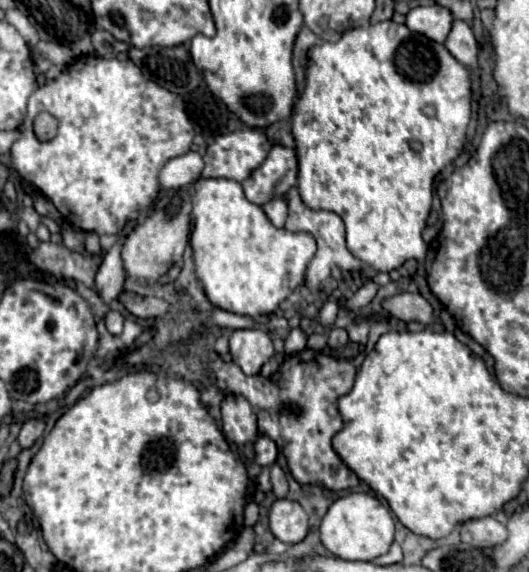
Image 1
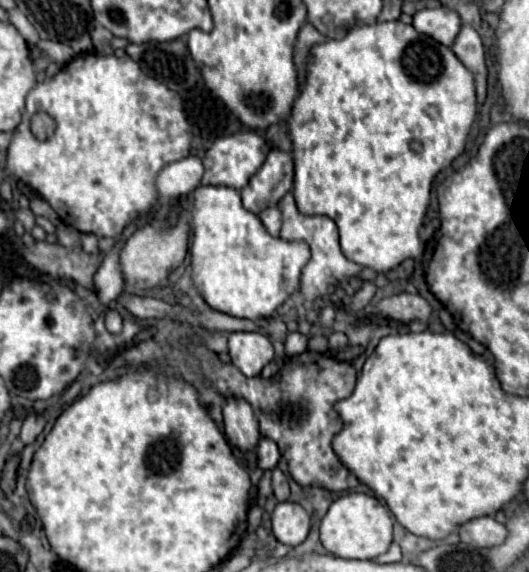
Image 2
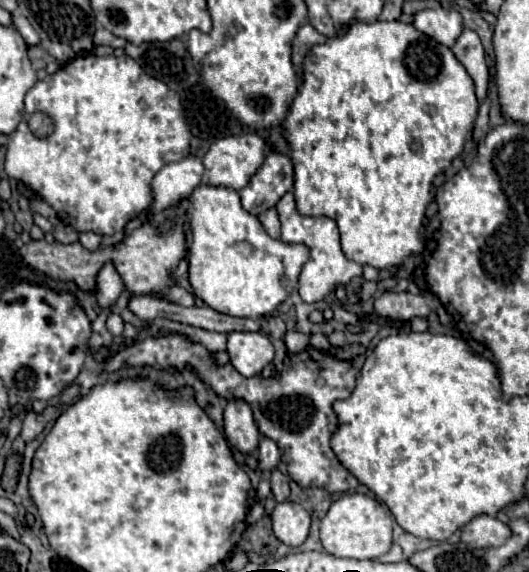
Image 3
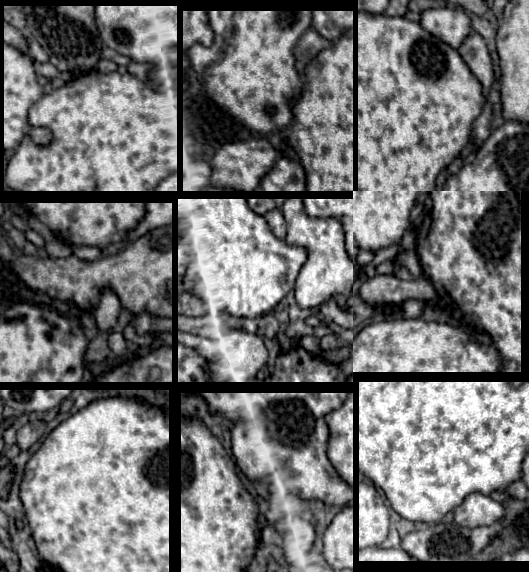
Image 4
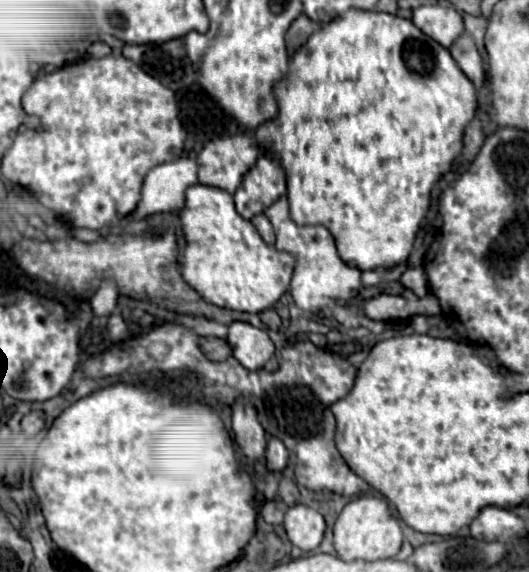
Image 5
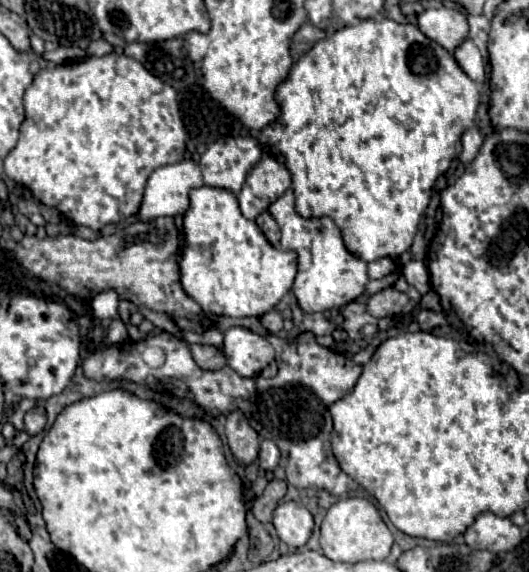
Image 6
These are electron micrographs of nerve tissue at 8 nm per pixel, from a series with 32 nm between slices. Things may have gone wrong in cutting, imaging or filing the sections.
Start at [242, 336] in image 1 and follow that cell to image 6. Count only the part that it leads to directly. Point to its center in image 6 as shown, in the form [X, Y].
[248, 353]

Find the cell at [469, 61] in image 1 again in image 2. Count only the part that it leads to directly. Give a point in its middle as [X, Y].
[469, 47]

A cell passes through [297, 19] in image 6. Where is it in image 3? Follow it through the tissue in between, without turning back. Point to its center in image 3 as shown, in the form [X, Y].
[256, 3]

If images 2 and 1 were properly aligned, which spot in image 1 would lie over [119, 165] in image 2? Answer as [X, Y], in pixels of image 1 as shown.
[120, 162]

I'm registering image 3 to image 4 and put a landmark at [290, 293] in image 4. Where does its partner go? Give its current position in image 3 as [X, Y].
[292, 292]

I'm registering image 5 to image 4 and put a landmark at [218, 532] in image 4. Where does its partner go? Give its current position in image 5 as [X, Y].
[214, 509]

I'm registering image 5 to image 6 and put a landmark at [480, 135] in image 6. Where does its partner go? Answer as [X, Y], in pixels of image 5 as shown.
[480, 136]

